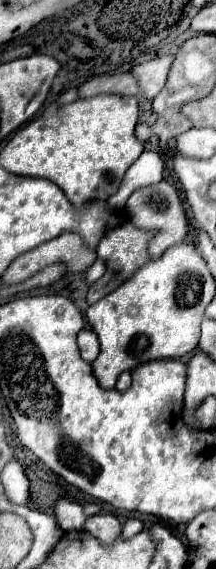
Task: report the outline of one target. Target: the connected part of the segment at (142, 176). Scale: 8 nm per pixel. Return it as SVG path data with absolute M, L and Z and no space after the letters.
M143 151L141 157L127 169L123 183L119 187L119 191L107 199L107 203L115 209L125 207L129 195L139 189L139 187L147 187L147 185L155 185L163 179L163 171L165 171L165 163L161 159L159 153L155 151Z

